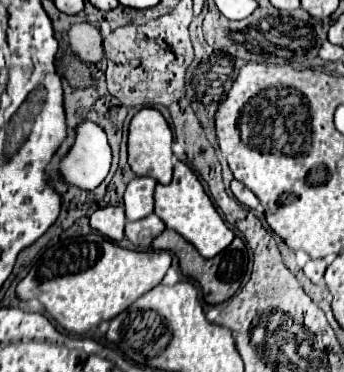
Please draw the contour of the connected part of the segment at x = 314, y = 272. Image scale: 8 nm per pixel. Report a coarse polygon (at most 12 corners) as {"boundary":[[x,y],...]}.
{"boundary":[[324,258],[311,259],[303,272],[311,282],[323,278],[327,262]]}

